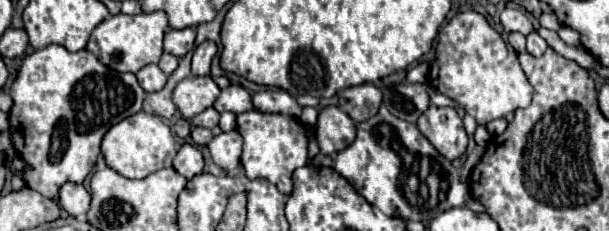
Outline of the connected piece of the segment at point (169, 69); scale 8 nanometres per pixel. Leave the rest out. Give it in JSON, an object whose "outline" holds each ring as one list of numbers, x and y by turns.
{"outline":[[163,54,161,56,161,60,159,60,159,68,169,76,169,74,173,74,175,70,177,70,177,66,179,66,179,58,177,56,171,56,171,54]]}

